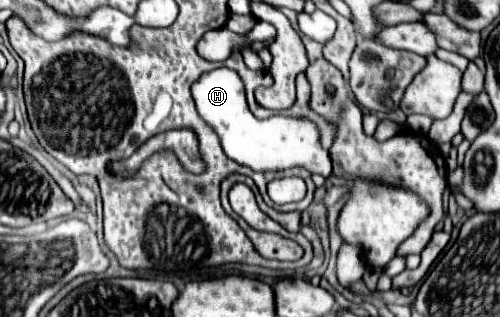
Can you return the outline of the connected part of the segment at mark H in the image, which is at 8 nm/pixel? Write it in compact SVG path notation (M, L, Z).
M227 67L209 71L209 73L201 75L201 79L197 83L193 83L191 91L193 91L195 103L197 103L199 115L219 133L223 151L227 153L227 157L231 157L239 165L251 167L253 171L283 171L283 169L291 169L291 167L303 167L309 173L317 173L323 177L331 175L331 157L329 157L329 151L325 151L321 147L317 125L307 117L283 117L283 115L273 115L269 119L253 117L253 113L247 107L247 101L245 101L243 81L239 79L239 75L235 71L231 71Z

